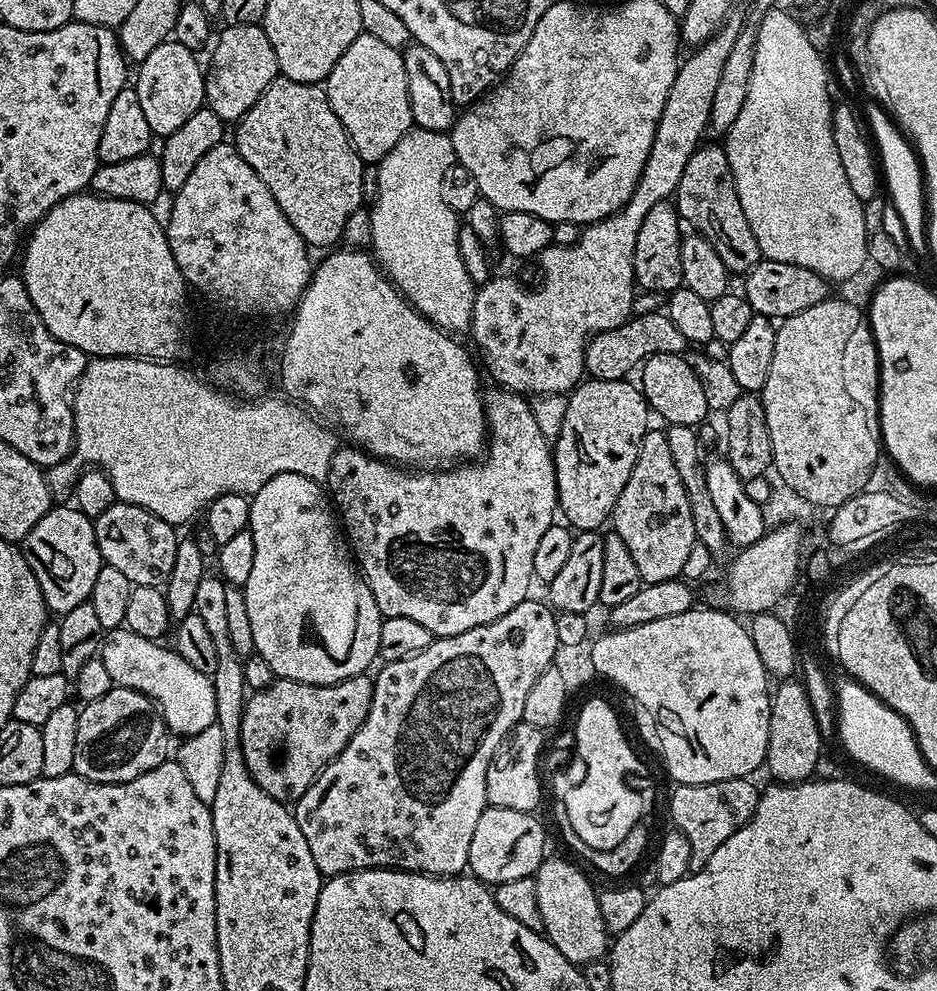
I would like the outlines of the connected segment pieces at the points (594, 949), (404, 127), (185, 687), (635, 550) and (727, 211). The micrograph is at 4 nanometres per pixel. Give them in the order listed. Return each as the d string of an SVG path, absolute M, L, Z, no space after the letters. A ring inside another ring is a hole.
M549 855L534 877L538 890L538 910L542 913L543 935L571 964L583 966L604 960L610 948L610 933L602 922L598 888L588 881L579 863L571 864L560 856Z
M363 34L354 38L346 54L330 70L326 91L334 114L338 114L338 122L342 122L354 150L365 162L384 160L413 127L401 49L385 46L379 38Z
M121 626L103 637L98 658L106 666L115 687L129 688L151 698L173 737L193 736L216 722L212 677L202 670L194 670L179 652L164 646Z
M649 430L642 438L634 470L630 470L630 478L626 486L622 486L622 494L618 494L610 524L622 542L626 542L645 584L674 580L683 573L690 546L698 541L689 499L674 468L663 431Z
M719 143L707 144L697 147L690 162L686 162L686 170L682 170L682 182L678 182L674 197L676 210L681 221L689 220L696 227L693 229L718 250L718 258L722 258L729 273L747 274L762 259L758 238L754 238L754 230L746 222L728 156Z

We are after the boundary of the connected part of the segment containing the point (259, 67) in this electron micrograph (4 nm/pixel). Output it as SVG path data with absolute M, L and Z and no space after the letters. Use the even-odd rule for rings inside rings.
M230 24L221 27L212 48L212 61L206 64L204 99L206 106L226 122L238 122L258 102L261 94L280 76L278 58L270 38L260 24Z

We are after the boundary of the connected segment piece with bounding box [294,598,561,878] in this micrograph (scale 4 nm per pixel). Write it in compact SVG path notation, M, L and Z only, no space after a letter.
M535 598L523 600L518 606L514 606L514 610L510 610L510 614L502 614L502 618L498 618L494 622L490 622L486 626L478 626L474 630L466 630L457 636L442 636L433 639L432 644L426 646L420 652L413 653L412 656L402 658L400 661L390 661L383 665L380 673L375 673L372 682L372 701L370 702L370 710L366 714L366 722L362 722L362 726L354 734L354 738L350 738L350 742L342 750L342 754L338 754L338 758L334 758L320 772L320 777L310 786L310 790L306 790L306 794L302 794L300 800L295 801L294 815L298 826L302 830L302 835L306 838L306 846L310 846L310 854L314 854L314 866L318 866L321 877L341 876L347 872L358 872L361 868L397 868L400 872L421 872L423 876L459 876L468 867L468 859L470 858L470 842L474 839L474 830L478 826L478 818L482 818L484 809L489 807L486 798L486 770L490 766L490 762L494 758L494 754L498 750L498 746L508 737L515 724L521 723L524 718L524 707L526 706L526 694L530 694L530 686L534 686L534 682L538 678L538 674L542 674L542 670L553 667L556 652L561 651L558 642L558 626L556 625L556 612L553 611L547 603L539 604Z

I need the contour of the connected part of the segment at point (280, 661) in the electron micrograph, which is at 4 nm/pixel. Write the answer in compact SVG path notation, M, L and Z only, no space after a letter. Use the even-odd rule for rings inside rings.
M293 472L270 478L251 497L247 531L254 538L254 567L242 585L246 614L250 614L255 655L268 663L273 677L307 684L336 684L367 673L372 659L378 656L382 617L370 586L354 563L325 489L317 481Z

